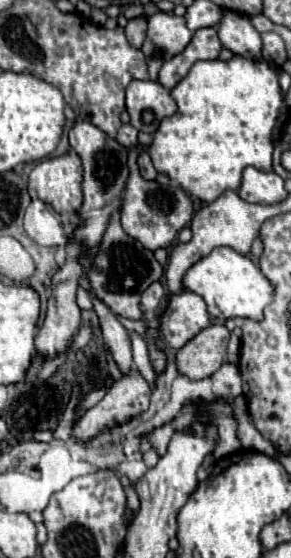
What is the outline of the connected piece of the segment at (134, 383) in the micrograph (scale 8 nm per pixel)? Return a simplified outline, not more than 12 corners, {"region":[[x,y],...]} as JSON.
{"region":[[136,368],[86,410],[72,434],[98,436],[148,410],[150,384]]}

